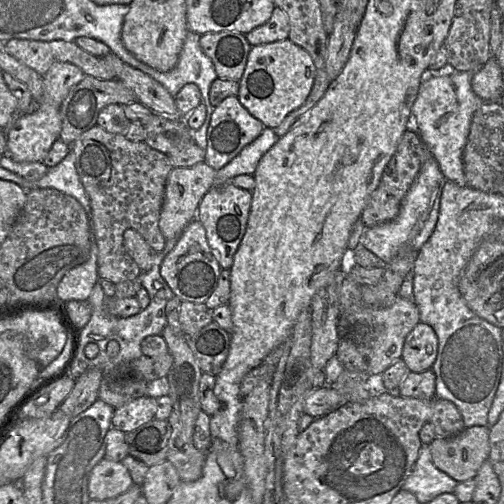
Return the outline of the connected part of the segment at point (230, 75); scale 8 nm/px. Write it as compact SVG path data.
M239 31L208 32L201 35L199 44L214 64L217 76L222 79L239 81L244 73L251 45L245 34Z

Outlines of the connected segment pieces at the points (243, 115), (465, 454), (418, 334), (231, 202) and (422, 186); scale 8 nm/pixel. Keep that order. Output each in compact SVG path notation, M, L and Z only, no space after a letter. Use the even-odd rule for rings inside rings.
M228 96L214 107L207 130L205 162L219 170L231 161L244 146L256 139L264 129L263 123L252 116L240 103L237 96Z
M472 426L453 437L436 437L429 444L434 465L457 482L475 478L489 456L489 433L488 426Z
M423 322L406 336L402 360L410 372L420 373L431 369L438 353L438 338L434 329Z
M231 182L213 186L199 203L197 219L204 226L208 244L222 269L230 269L233 265L234 255L246 231L251 203L252 191L239 188Z
M428 153L428 158L424 161L415 181L402 199L399 213L394 219L367 228L361 218L356 221L349 237L346 259L342 266L344 276L349 275L350 268L355 265L352 262L352 253L359 244L378 256L384 264L391 263L404 251L418 252L435 229L442 190L446 181L438 162L431 153Z

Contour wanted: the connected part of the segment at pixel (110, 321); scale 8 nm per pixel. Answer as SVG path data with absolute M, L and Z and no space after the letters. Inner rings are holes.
M179 237L166 240L165 247L161 252L156 254L153 266L146 272L141 272L138 276L141 286L148 292L150 302L149 305L142 309L136 315L130 317L116 317L112 316L104 311L104 299L107 297L101 287L101 278L95 283L90 296L87 301L91 306L91 317L88 323L80 328L75 333L75 356L70 368L69 374L77 379L89 368L98 368L101 371L109 371L115 366L119 366L121 363L126 363L131 360L137 359L142 356L141 343L144 338L151 335L161 335L163 329L168 325L165 307L167 302L175 295L167 282L162 278L160 274L160 265L165 256L174 248ZM163 289L165 296L163 299L158 300L156 298L158 290ZM115 340L119 344L119 353L116 357L109 357L107 354L107 344ZM89 343L94 343L99 348L99 353L95 358L88 358L85 354L85 348Z

